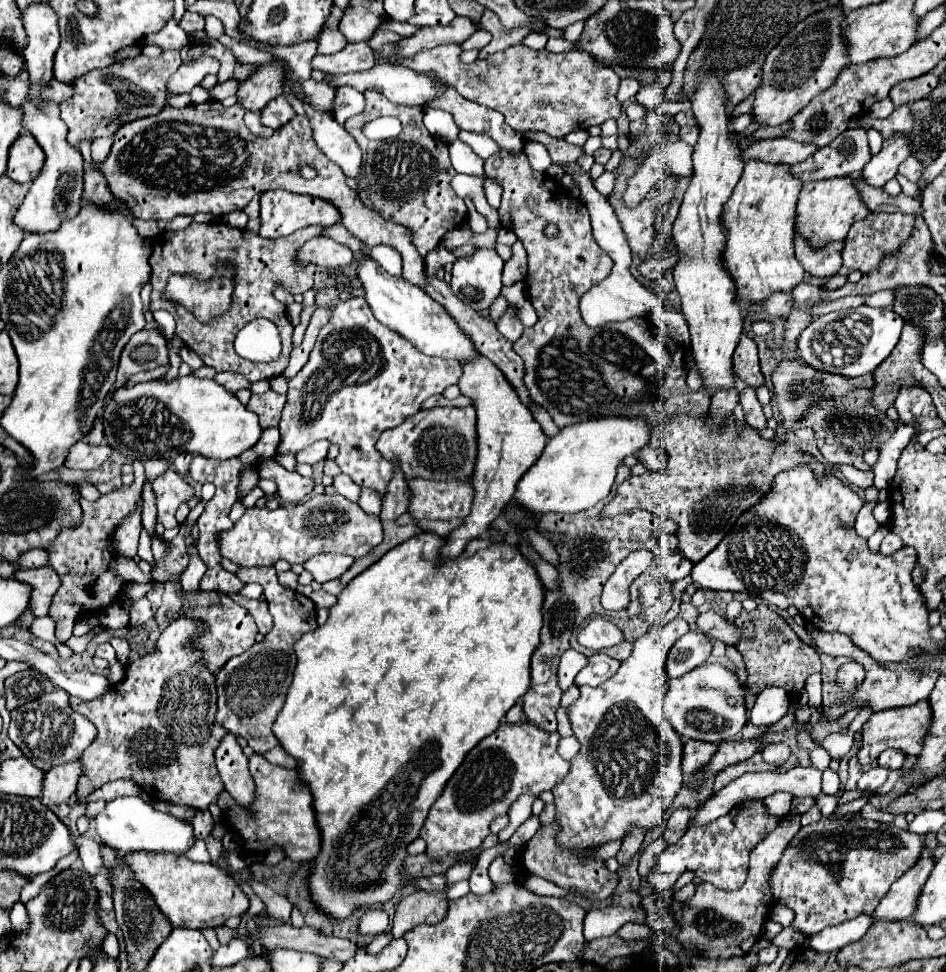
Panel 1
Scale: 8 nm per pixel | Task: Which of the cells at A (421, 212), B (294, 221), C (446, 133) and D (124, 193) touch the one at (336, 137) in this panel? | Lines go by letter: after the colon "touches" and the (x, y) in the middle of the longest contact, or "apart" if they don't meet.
A: touches (358, 146)
B: apart
C: apart
D: touches (322, 149)

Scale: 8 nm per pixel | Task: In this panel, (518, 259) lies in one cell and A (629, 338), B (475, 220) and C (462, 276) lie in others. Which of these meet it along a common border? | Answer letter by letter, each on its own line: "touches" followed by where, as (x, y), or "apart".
A: touches (526, 257)
B: apart
C: touches (501, 273)

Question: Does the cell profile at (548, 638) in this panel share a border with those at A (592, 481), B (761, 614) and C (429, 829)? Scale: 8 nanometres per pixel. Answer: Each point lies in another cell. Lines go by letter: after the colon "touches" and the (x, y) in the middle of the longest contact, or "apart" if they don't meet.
A: touches (572, 513)
B: apart
C: touches (539, 726)

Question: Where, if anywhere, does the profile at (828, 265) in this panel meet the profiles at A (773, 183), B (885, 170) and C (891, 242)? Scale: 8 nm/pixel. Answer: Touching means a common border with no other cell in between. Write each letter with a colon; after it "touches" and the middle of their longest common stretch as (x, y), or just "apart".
A: touches (795, 255)
B: apart
C: touches (841, 255)

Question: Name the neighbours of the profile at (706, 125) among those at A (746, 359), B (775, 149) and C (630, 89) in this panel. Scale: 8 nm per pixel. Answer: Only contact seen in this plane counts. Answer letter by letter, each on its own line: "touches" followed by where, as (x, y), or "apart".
A: touches (733, 352)
B: touches (741, 158)
C: apart

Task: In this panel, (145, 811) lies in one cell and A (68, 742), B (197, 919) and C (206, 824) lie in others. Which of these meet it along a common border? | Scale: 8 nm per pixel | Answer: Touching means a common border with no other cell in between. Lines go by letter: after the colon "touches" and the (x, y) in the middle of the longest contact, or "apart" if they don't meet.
A: apart
B: touches (151, 851)
C: touches (193, 832)

